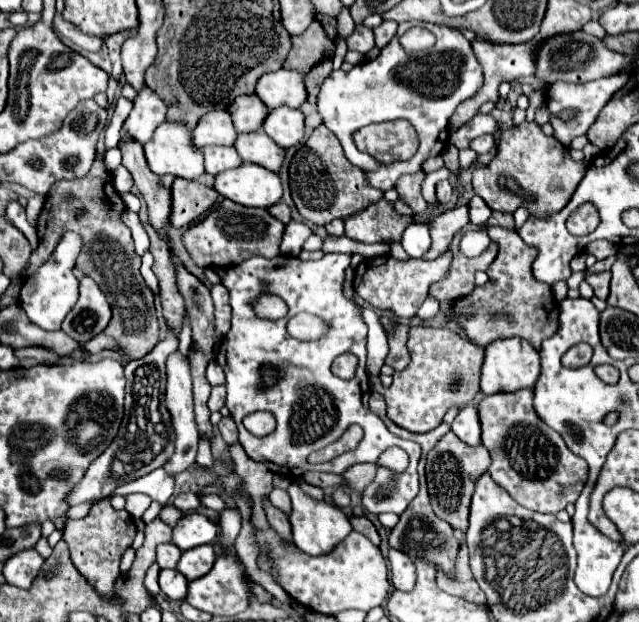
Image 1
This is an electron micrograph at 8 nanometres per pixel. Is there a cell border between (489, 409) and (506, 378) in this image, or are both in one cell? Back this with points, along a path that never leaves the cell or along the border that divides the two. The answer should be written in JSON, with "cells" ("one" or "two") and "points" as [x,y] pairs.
{"cells":"two","points":[[486,395],[490,396],[493,394],[500,394],[501,392],[509,393],[516,392],[517,390],[522,389],[532,389]]}

